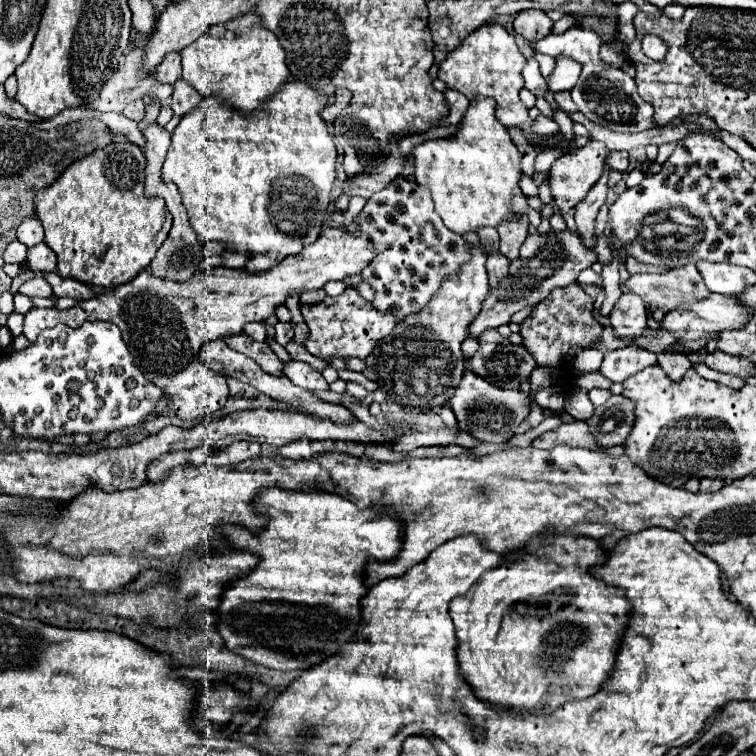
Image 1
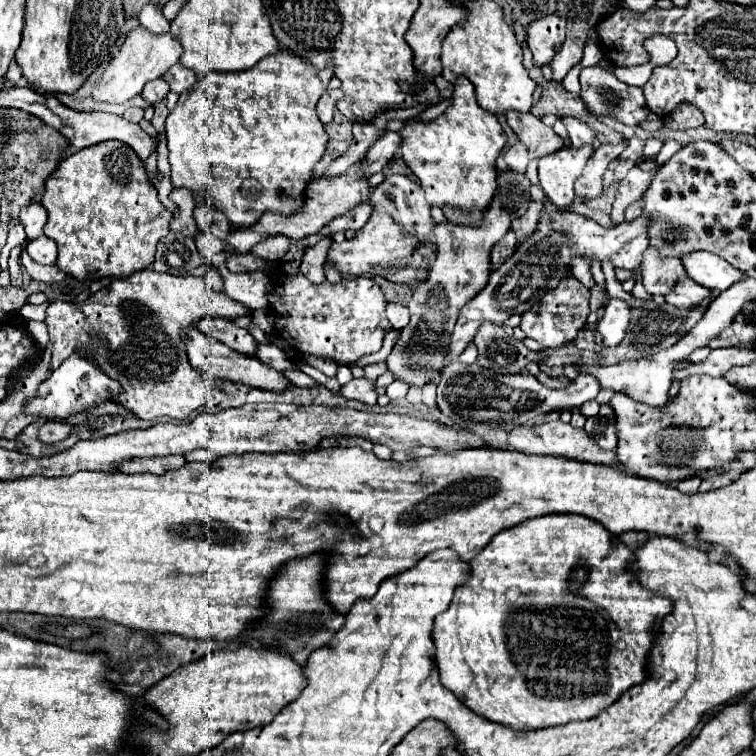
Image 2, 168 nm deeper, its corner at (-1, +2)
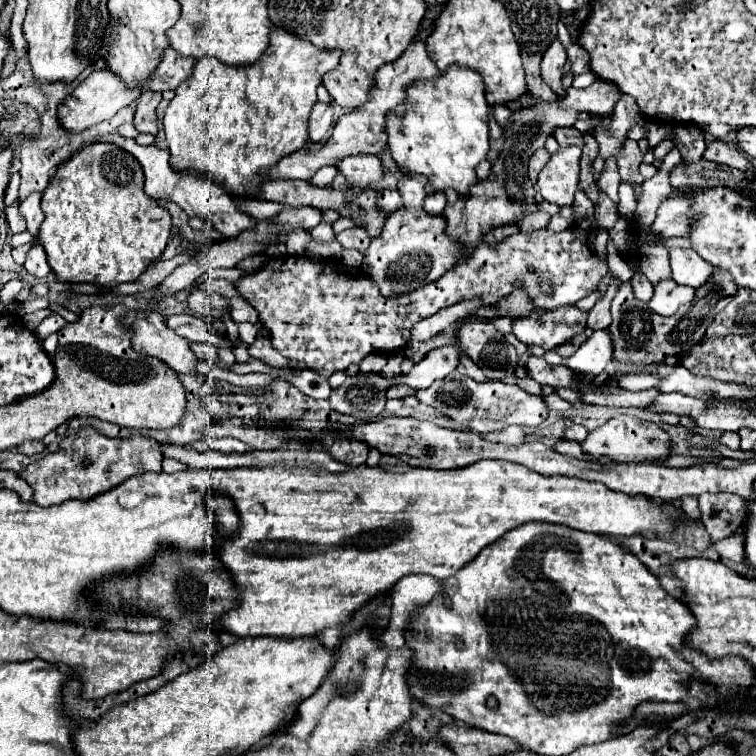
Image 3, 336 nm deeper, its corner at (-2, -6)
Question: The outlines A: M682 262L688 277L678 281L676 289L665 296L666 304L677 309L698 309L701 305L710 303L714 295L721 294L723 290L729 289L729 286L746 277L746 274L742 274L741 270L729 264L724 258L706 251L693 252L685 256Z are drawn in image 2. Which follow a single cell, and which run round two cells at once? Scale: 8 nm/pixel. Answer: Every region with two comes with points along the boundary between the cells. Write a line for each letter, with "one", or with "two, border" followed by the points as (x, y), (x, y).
A: two, border (687, 277), (707, 287), (713, 295)

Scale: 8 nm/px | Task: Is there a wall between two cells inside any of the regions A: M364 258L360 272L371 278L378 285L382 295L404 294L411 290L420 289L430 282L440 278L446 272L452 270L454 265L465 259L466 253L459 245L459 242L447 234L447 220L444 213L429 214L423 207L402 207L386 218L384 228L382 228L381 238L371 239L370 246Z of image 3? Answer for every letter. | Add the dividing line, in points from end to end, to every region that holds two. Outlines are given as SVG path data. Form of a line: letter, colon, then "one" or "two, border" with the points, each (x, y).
A: one

